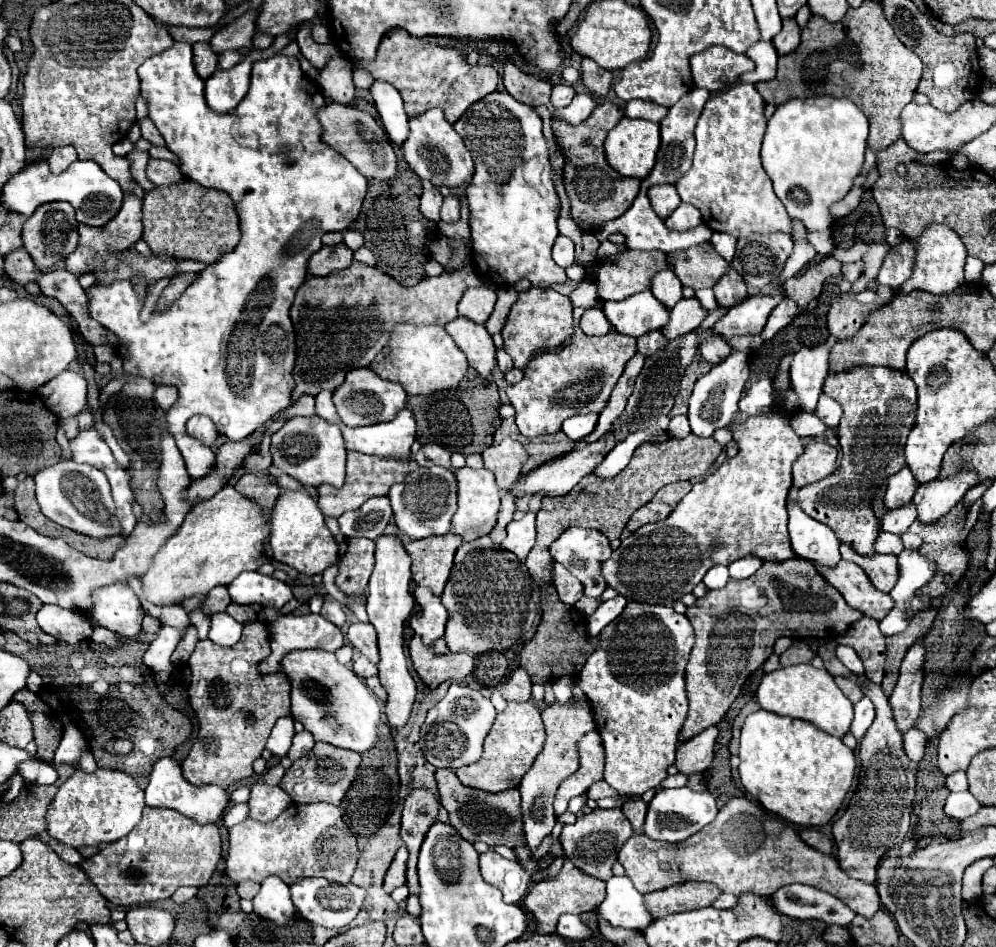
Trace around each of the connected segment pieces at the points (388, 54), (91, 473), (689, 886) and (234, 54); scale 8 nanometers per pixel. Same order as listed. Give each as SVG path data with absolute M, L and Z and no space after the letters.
M392 29L386 33L378 47L376 59L358 65L364 67L374 79L392 83L400 91L410 117L432 107L440 107L448 123L456 123L472 103L496 91L498 85L498 73L492 67L470 67L458 49L444 49L428 43L426 39L410 37L404 29Z
M62 459L60 463L36 473L34 481L38 505L50 521L92 539L108 539L122 533L116 519L116 505L112 501L110 483L100 469L92 465L78 465L72 459Z
M682 883L678 887L654 891L642 897L648 913L654 919L662 919L672 913L710 907L720 895L720 889L710 883Z
M226 51L222 55L218 55L218 67L220 69L232 69L236 63L242 61L240 51Z

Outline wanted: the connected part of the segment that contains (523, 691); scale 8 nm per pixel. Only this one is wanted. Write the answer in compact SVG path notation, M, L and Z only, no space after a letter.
M516 669L512 677L502 685L502 697L506 701L530 701L532 682L524 669Z

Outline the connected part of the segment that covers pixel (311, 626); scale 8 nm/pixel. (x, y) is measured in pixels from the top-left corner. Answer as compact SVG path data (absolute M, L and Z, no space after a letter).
M320 614L309 615L309 617L278 617L274 623L268 625L270 631L270 643L272 643L272 655L258 665L258 673L270 675L278 673L280 659L294 651L294 649L324 649L324 651L336 651L344 645L344 633L334 623L326 621Z

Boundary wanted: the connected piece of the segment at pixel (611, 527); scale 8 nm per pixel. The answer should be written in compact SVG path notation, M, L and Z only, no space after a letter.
M690 433L684 439L672 437L666 443L654 443L654 445L644 443L634 451L634 457L632 457L628 469L624 469L620 473L620 477L614 477L614 481L598 481L598 477L586 475L566 497L544 497L542 509L538 511L538 517L536 517L538 539L526 559L530 575L534 579L538 579L540 585L550 583L552 557L548 553L548 547L554 541L554 537L558 537L562 533L562 529L566 529L566 525L594 527L600 533L604 533L610 541L614 541L622 535L630 515L638 507L648 503L658 493L658 489L662 489L668 483L690 481L692 477L706 473L710 467L716 465L722 451L724 451L724 447L720 443L716 443L712 437L704 439L694 433Z

